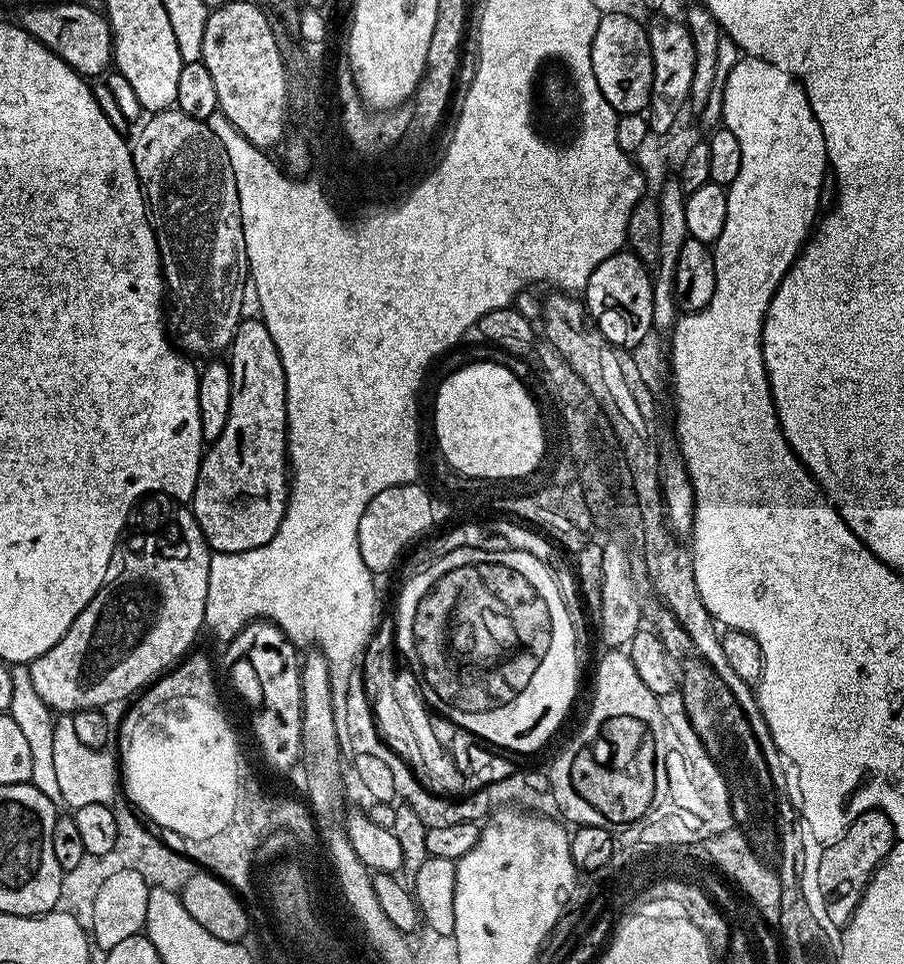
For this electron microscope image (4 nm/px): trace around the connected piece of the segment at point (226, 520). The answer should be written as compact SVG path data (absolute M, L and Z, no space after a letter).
M241 319L232 339L232 397L226 430L203 453L190 511L213 553L249 552L274 538L288 508L290 457L286 374L264 321Z

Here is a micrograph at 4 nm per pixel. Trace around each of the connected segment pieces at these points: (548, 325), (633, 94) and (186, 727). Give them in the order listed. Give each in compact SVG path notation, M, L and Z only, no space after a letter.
M559 290L549 291L549 295L543 297L541 325L544 324L542 334L547 338L547 345L554 349L572 370L582 378L586 384L591 401L602 410L609 429L614 430L619 424L619 407L611 397L607 383L603 378L603 354L610 352L614 347L598 330L596 324L588 319L588 312L579 297L564 293Z
M621 10L601 15L598 30L594 30L594 42L590 46L590 62L594 70L594 82L598 82L602 98L610 102L616 113L643 113L648 106L654 78L648 29L626 13Z
M185 655L182 662L163 673L159 679L149 684L135 697L136 705L125 714L124 721L120 724L118 768L122 773L123 795L124 792L128 795L127 803L133 809L143 813L157 829L175 830L177 834L186 834L186 838L201 840L218 834L230 822L234 806L238 806L242 773L240 773L240 744L236 741L236 732L232 729L234 724L231 719L192 726L192 724L180 724L176 720L172 722L168 718L162 720L158 714L160 702L170 700L174 694L183 695L192 690L209 693L217 689L215 682L212 681L211 662L204 656L192 655Z

